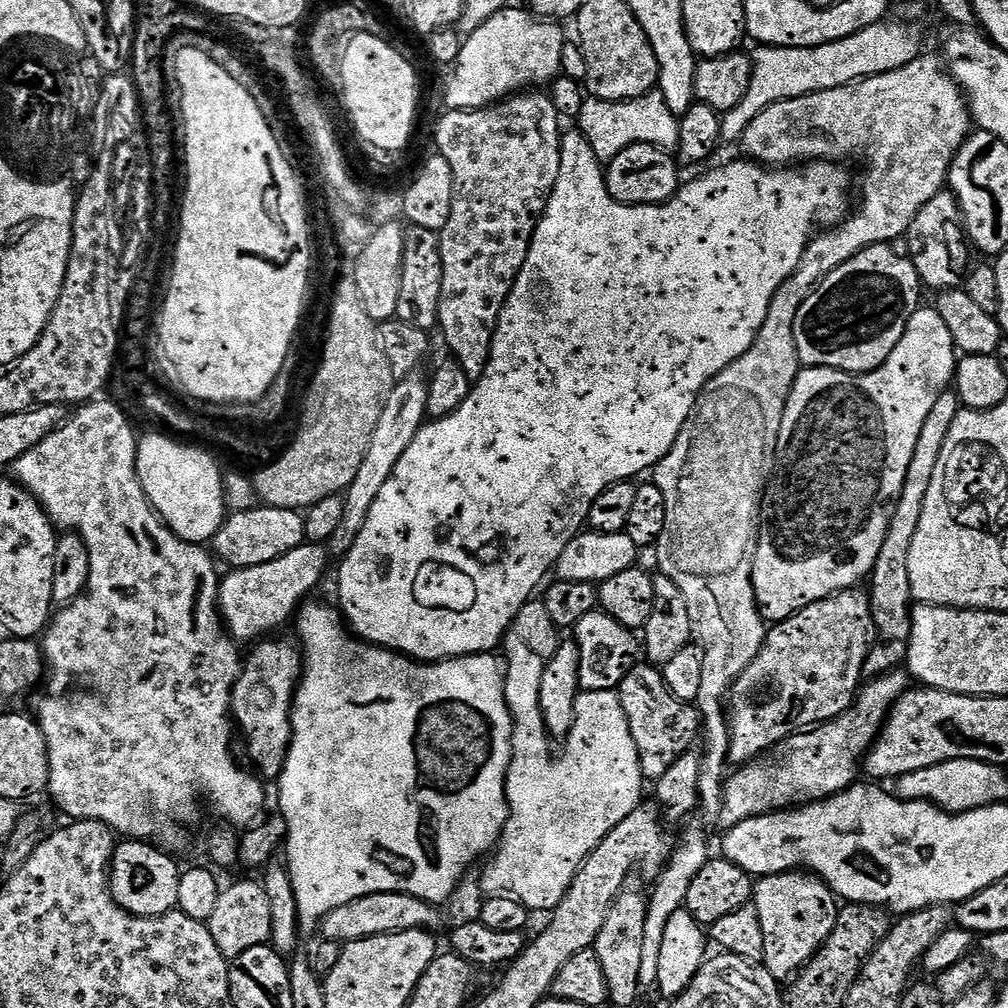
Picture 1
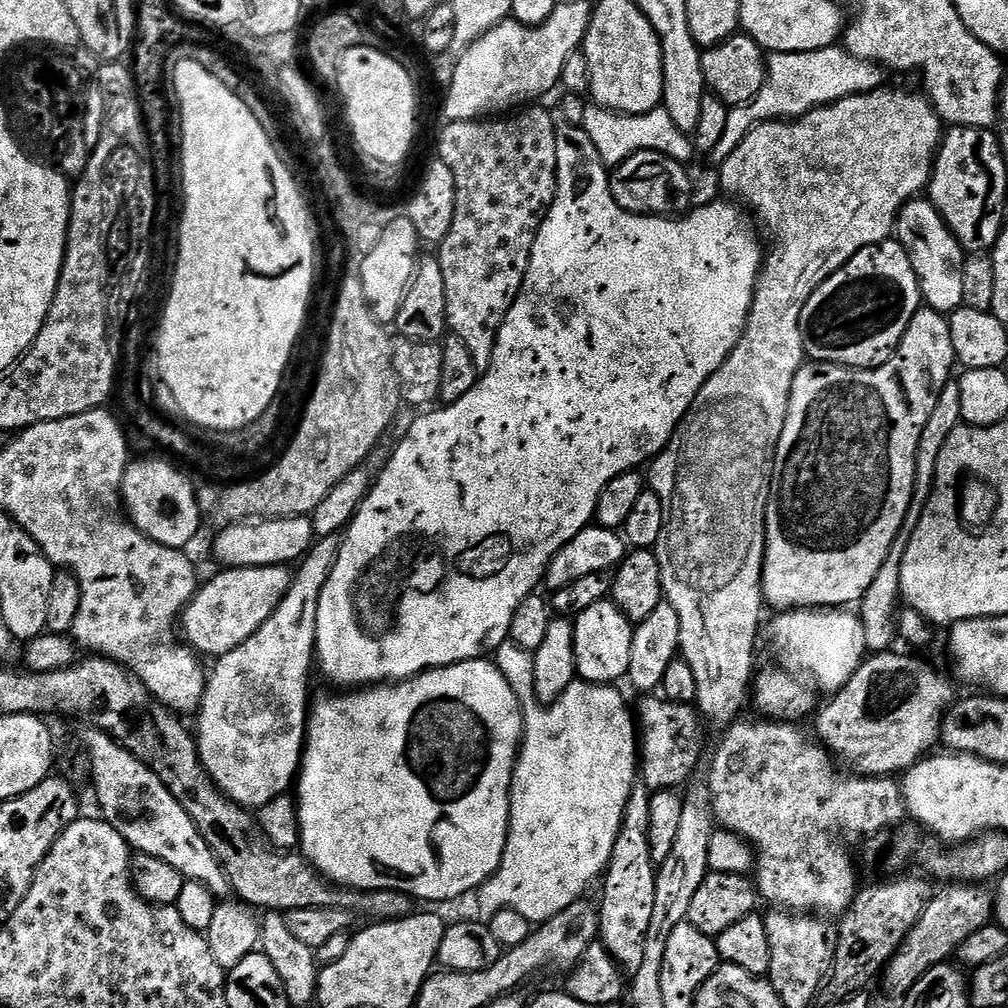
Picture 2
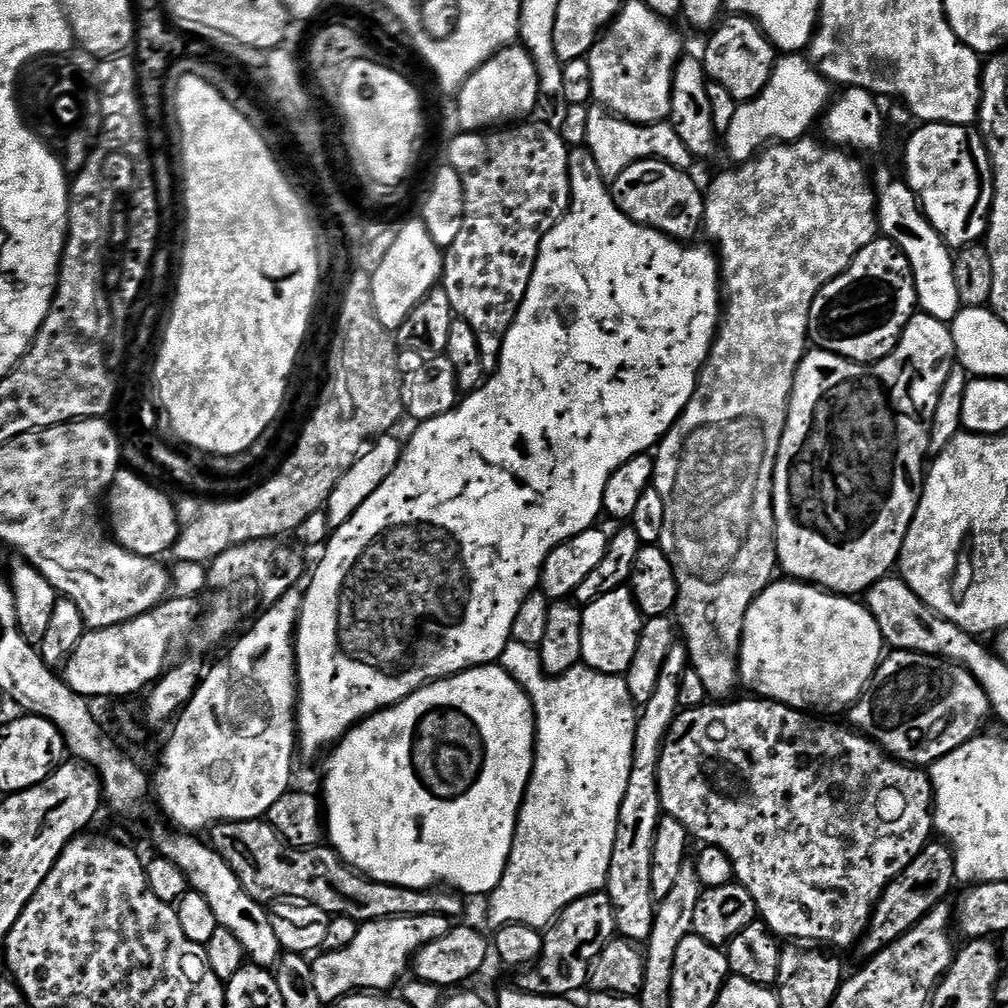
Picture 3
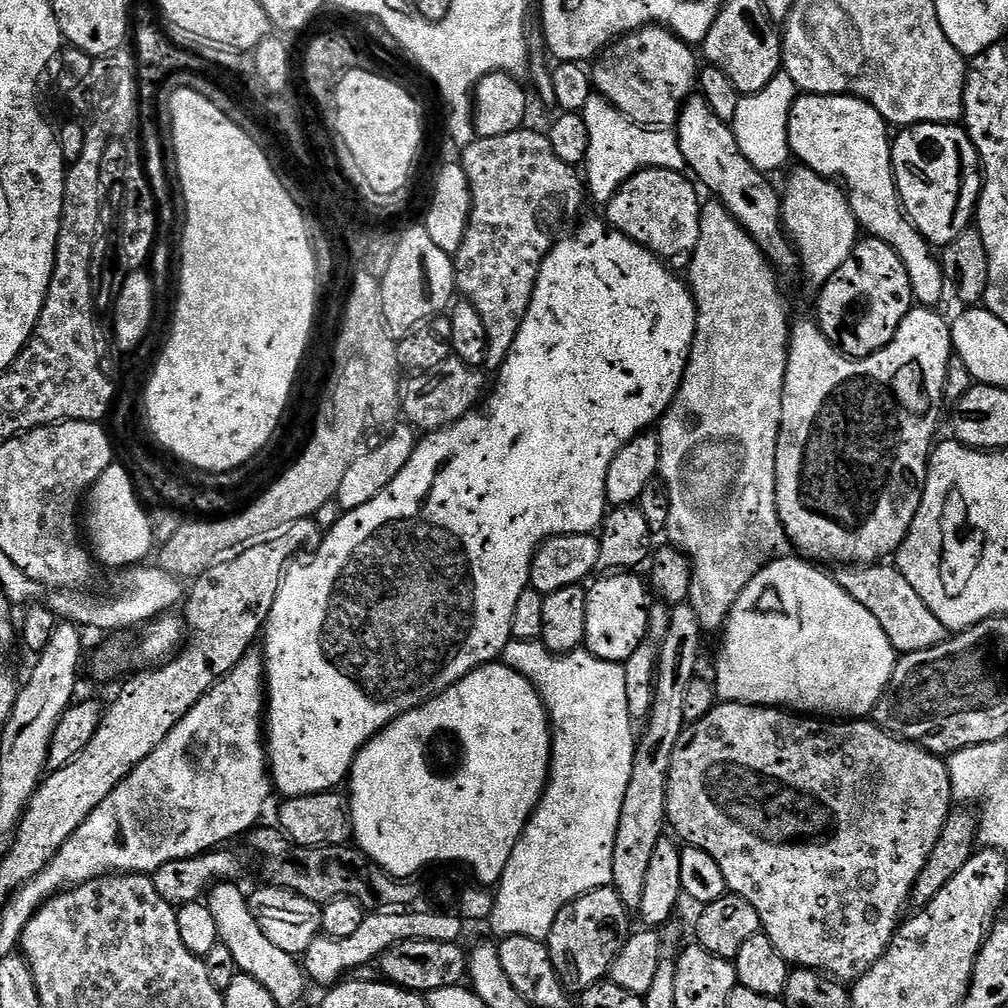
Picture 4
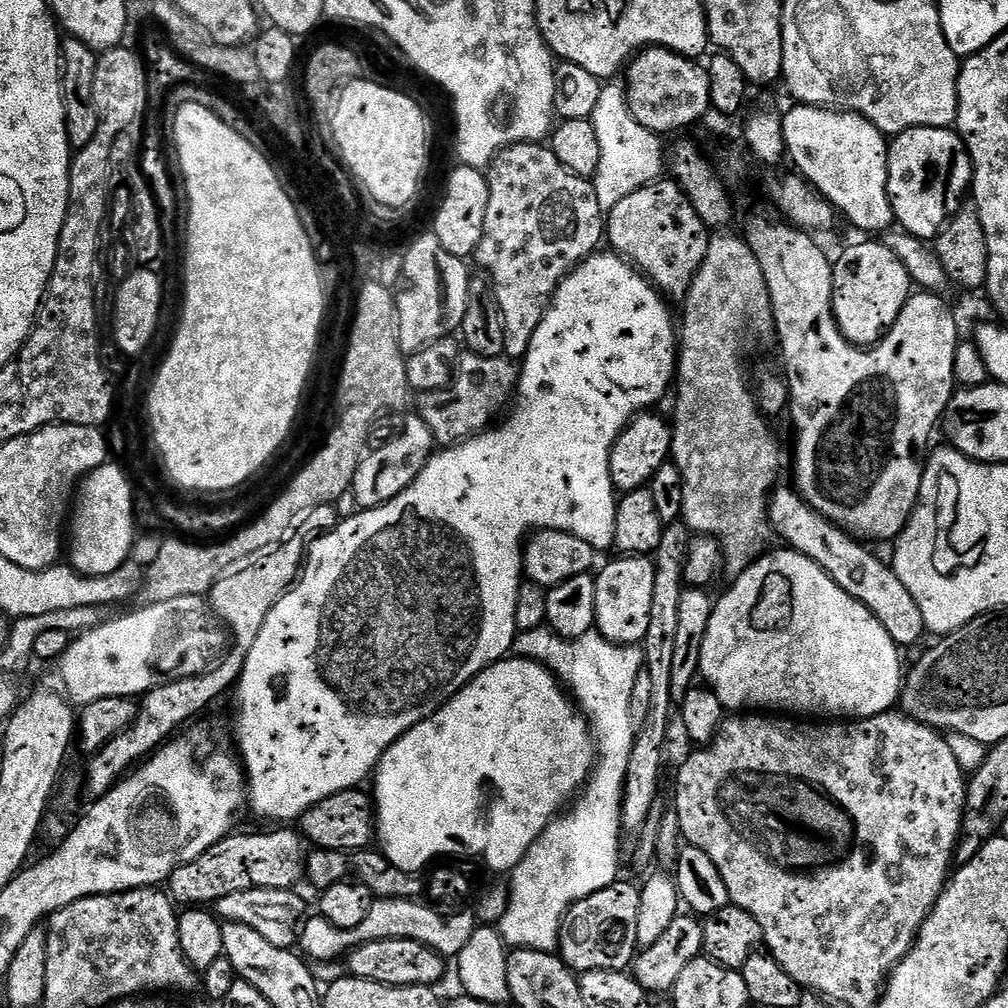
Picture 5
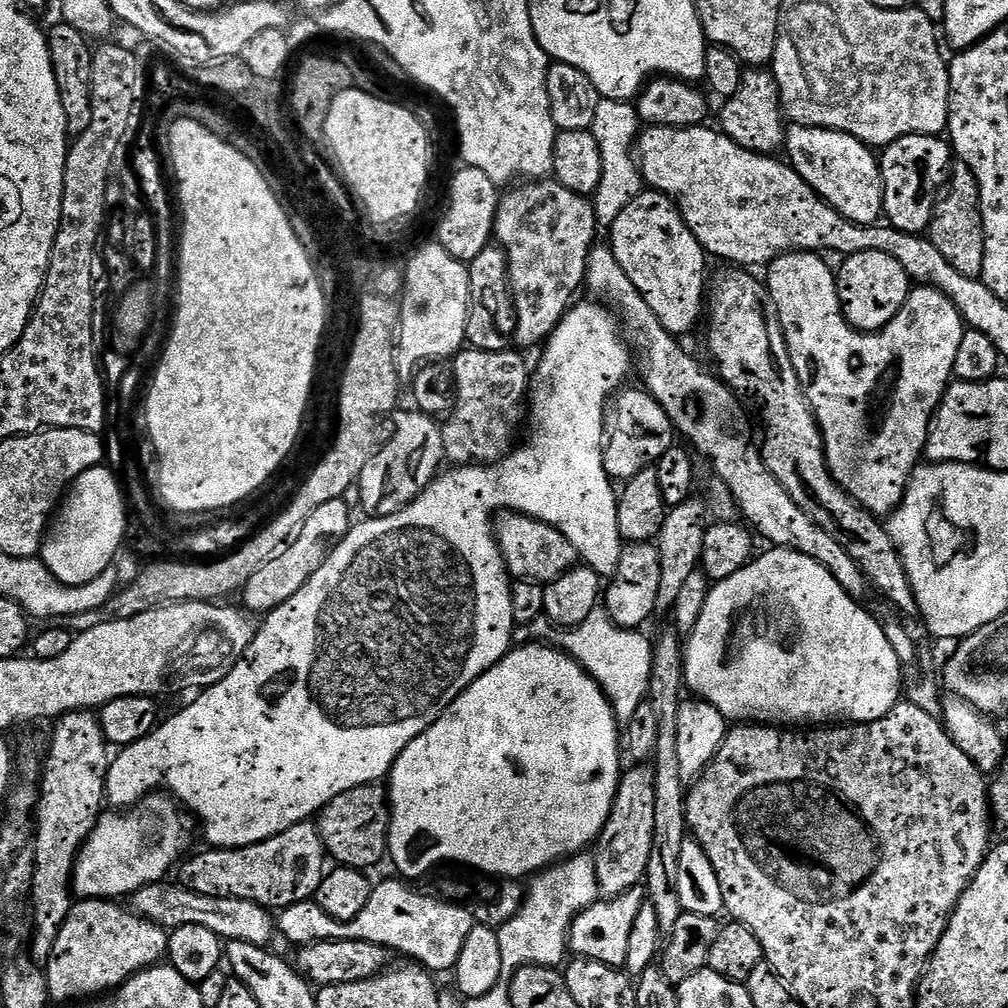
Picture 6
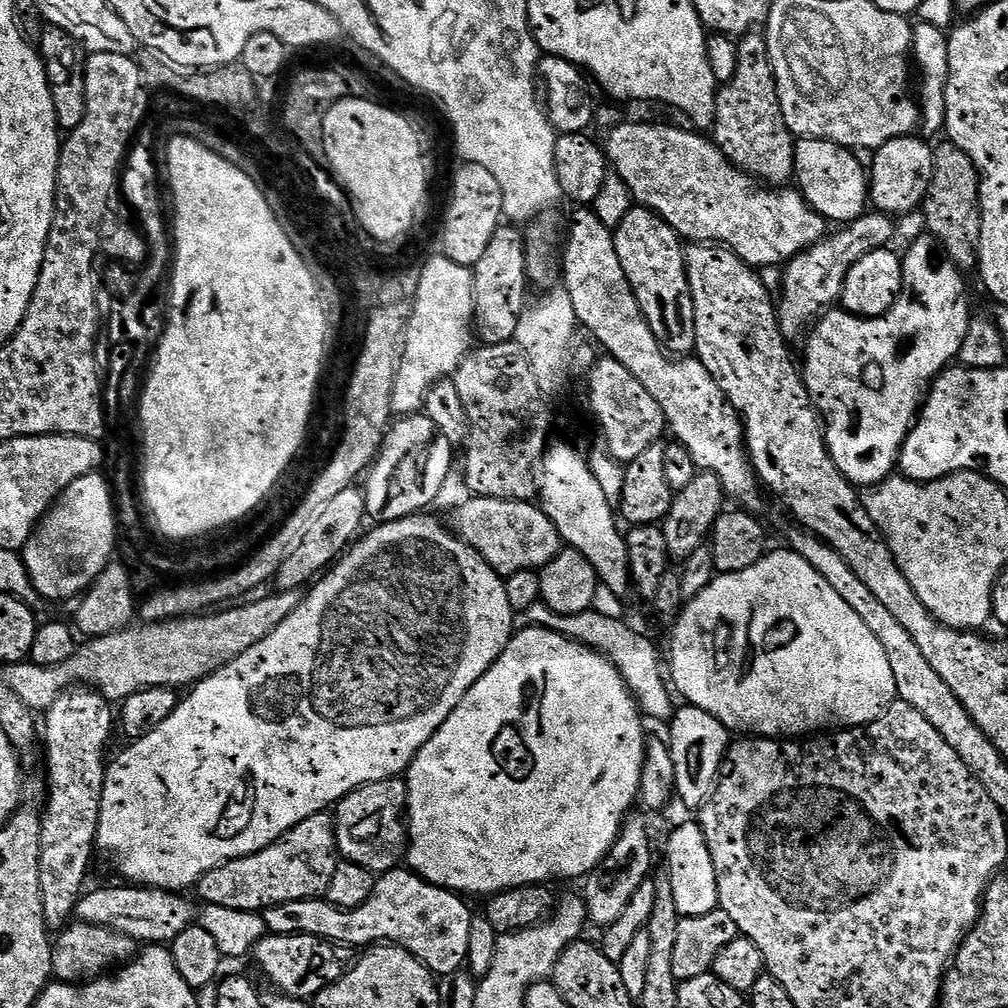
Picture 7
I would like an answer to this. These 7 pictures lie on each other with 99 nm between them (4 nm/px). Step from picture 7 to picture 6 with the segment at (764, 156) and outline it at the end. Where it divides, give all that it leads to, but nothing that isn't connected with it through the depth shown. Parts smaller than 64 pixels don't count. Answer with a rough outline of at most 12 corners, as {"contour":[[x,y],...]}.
{"contour":[[764,66],[723,101],[719,131],[751,152],[785,143],[780,87]]}

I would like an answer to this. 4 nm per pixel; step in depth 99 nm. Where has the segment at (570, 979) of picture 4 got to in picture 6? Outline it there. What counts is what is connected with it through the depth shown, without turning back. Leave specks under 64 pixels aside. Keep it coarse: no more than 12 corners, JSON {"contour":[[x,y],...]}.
{"contour":[[643,887],[601,898],[568,931],[573,957],[623,969]]}

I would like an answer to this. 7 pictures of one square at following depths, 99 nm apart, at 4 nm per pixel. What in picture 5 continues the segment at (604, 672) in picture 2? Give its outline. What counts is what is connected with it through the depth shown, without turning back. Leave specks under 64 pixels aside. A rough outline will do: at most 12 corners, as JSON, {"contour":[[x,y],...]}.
{"contour":[[620,556],[595,573],[595,631],[643,645],[655,563]]}

